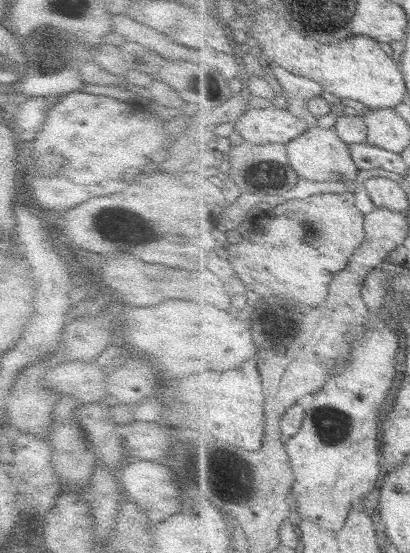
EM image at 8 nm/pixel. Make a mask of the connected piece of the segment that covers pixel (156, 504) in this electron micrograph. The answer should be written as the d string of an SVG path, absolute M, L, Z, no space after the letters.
M138 461L138 463L130 463L123 471L124 473L119 473L119 479L123 491L128 491L125 495L134 499L146 511L152 525L164 521L180 511L180 503L182 503L180 487L174 481L174 473L168 465L160 465L160 463L152 463L152 461Z

